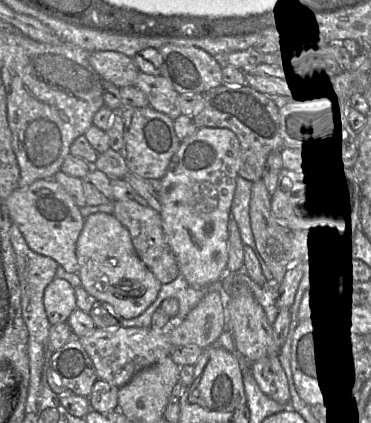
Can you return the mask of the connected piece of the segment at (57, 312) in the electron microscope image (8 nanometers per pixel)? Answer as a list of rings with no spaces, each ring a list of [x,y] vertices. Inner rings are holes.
[[[56,277],[46,287],[43,302],[46,315],[51,325],[68,322],[72,312],[77,309],[75,288],[66,280]]]

